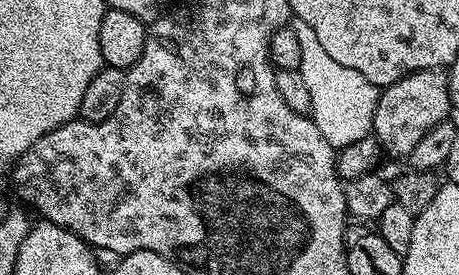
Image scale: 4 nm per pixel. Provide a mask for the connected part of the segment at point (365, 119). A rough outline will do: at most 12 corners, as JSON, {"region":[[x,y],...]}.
{"region":[[293,18],[309,115],[341,149],[371,134],[379,88]]}

